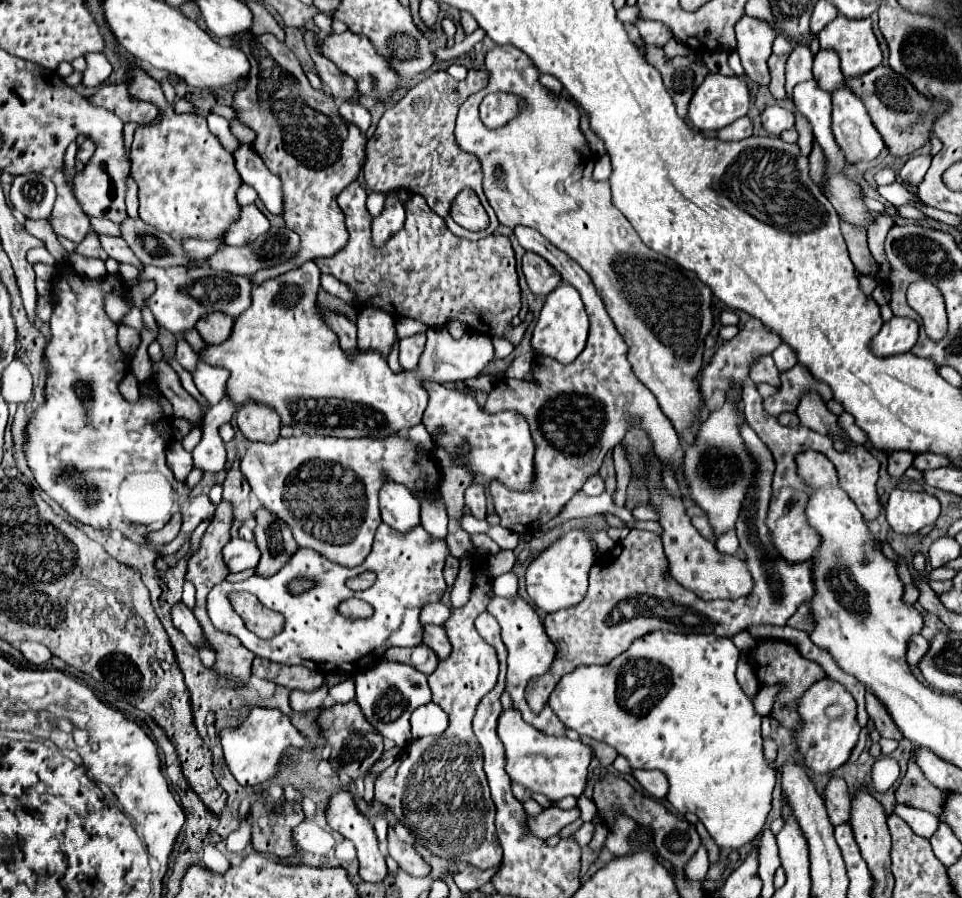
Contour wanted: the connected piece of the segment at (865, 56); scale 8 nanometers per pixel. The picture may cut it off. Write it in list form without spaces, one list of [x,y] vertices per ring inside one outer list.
[[[837,17],[819,33],[821,49],[835,49],[841,57],[843,75],[857,77],[873,67],[877,67],[883,59],[877,37],[871,27],[871,19],[847,19]]]

